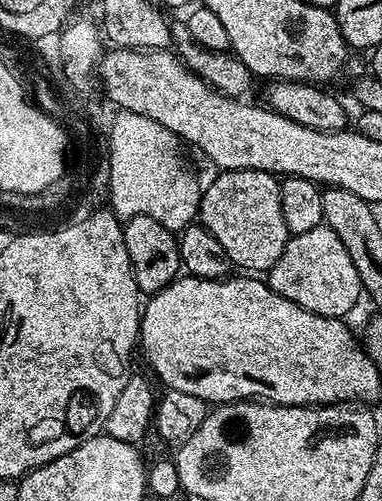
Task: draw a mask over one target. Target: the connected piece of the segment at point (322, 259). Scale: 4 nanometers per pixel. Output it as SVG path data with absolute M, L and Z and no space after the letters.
M325 225L312 227L312 231L304 231L291 236L284 247L284 255L276 259L274 266L268 270L268 284L272 291L284 295L284 299L292 299L300 307L325 317L345 318L358 305L358 297L363 296L360 275L356 275L356 266L344 251L344 243Z

